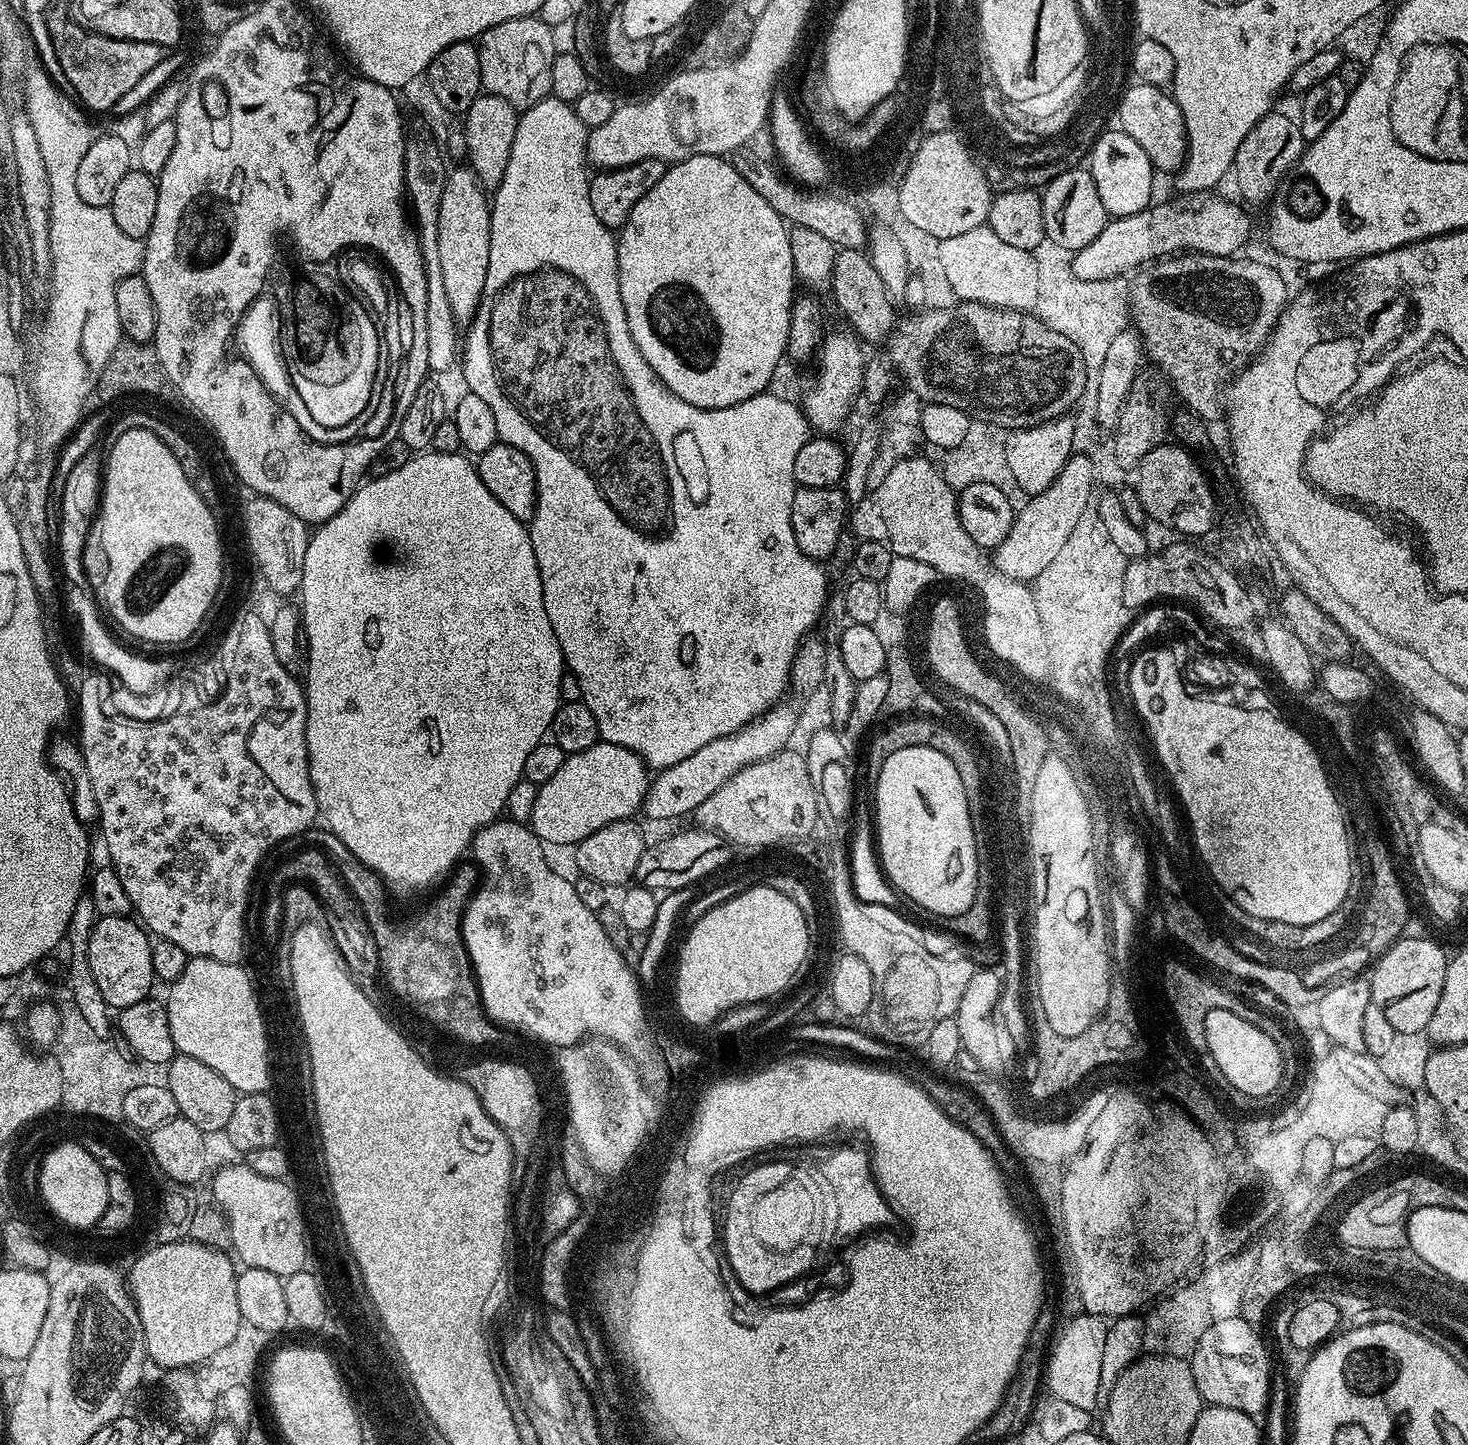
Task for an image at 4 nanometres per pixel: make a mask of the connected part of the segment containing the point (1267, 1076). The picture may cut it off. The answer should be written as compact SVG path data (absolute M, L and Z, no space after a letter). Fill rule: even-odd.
M1214 1009L1206 1014L1203 1043L1236 1091L1250 1097L1270 1094L1283 1078L1286 1061L1279 1053L1274 1038L1262 1031L1249 1017L1238 1017L1229 1010Z

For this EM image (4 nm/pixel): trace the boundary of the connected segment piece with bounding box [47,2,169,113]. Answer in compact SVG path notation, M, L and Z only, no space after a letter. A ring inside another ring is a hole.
M60 2L53 3L48 9L47 26L58 63L76 91L75 99L89 113L108 112L119 100L126 99L167 58L169 52L162 44L115 40L87 27L84 29L68 17Z

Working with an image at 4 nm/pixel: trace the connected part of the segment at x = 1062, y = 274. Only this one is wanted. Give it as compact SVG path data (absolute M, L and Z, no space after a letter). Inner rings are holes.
M1047 238L1030 250L1037 265L1037 299L1035 311L1050 329L1069 338L1084 362L1084 390L1081 399L1094 406L1098 400L1099 373L1110 342L1130 324L1130 280L1128 276L1084 283L1072 276L1072 252Z

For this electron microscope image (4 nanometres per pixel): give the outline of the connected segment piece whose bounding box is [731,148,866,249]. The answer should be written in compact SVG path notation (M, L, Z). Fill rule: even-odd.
M750 148L735 153L731 161L734 170L738 170L738 174L742 174L742 178L746 178L746 182L750 182L750 186L754 186L754 190L758 190L758 194L762 194L762 198L766 198L766 202L770 202L770 206L774 206L774 210L789 225L814 230L818 234L822 234L822 238L827 238L829 242L835 244L837 249L863 249L865 247L865 213L862 212L856 215L852 208L842 204L843 195L827 196L827 191L809 191L809 189L800 187L791 179L785 178L786 180L783 180L780 177L781 171L772 160L758 158L757 155L751 152Z

